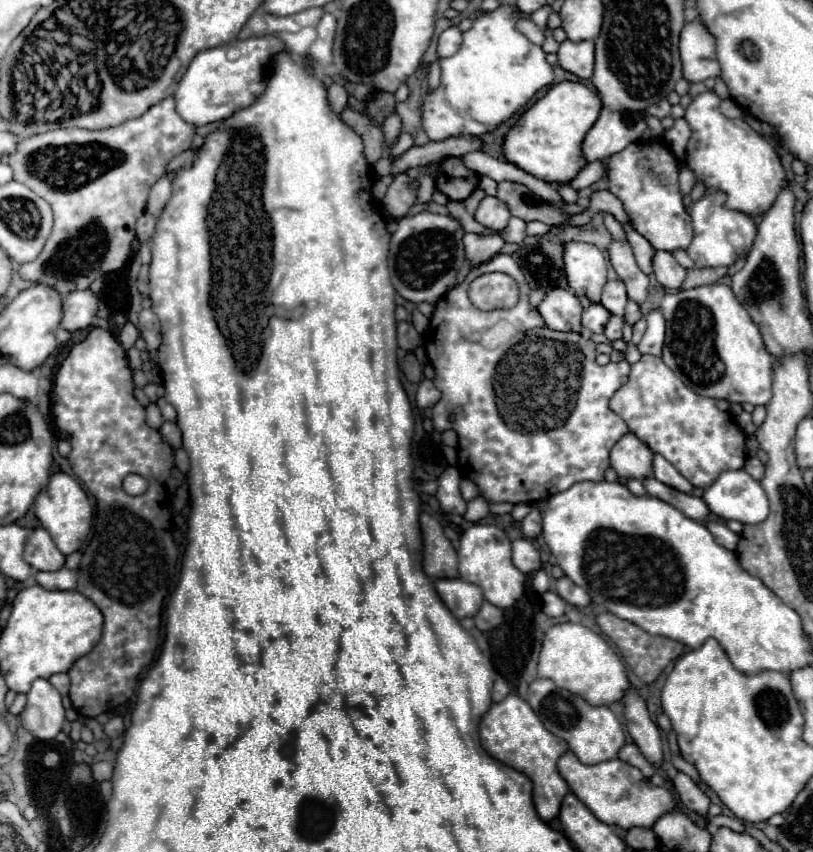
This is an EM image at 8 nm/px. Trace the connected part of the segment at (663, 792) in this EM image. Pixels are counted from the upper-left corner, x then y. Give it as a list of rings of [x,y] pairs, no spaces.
[[[567,752],[559,758],[557,768],[559,768],[559,774],[565,778],[565,782],[569,784],[571,792],[605,824],[621,826],[625,830],[653,828],[653,824],[661,816],[677,810],[677,802],[669,788],[665,788],[665,786],[659,788],[659,786],[645,782],[645,778],[641,776],[641,772],[637,768],[633,768],[631,764],[625,764],[617,758],[599,762],[593,766],[585,766],[577,760],[577,756],[573,752]]]

